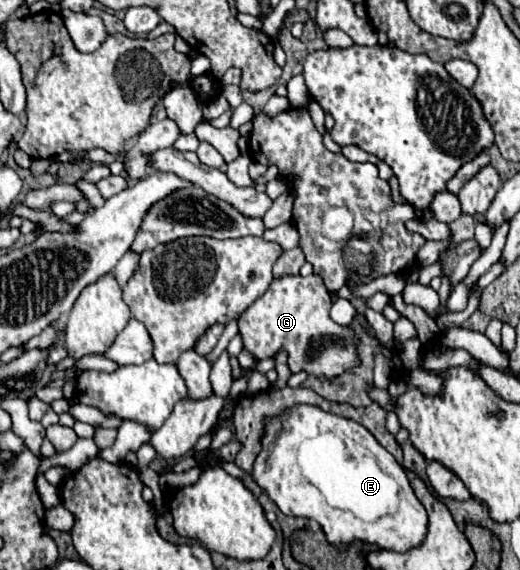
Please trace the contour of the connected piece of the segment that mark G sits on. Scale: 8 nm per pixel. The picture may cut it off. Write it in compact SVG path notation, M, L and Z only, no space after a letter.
M311 273L309 277L283 277L275 279L267 293L259 297L243 315L237 319L239 335L243 337L243 351L251 353L257 361L273 359L281 349L287 351L287 365L291 373L305 371L307 375L323 379L335 379L361 365L359 345L353 337L351 327L337 325L329 317L331 293L327 291L321 275Z

